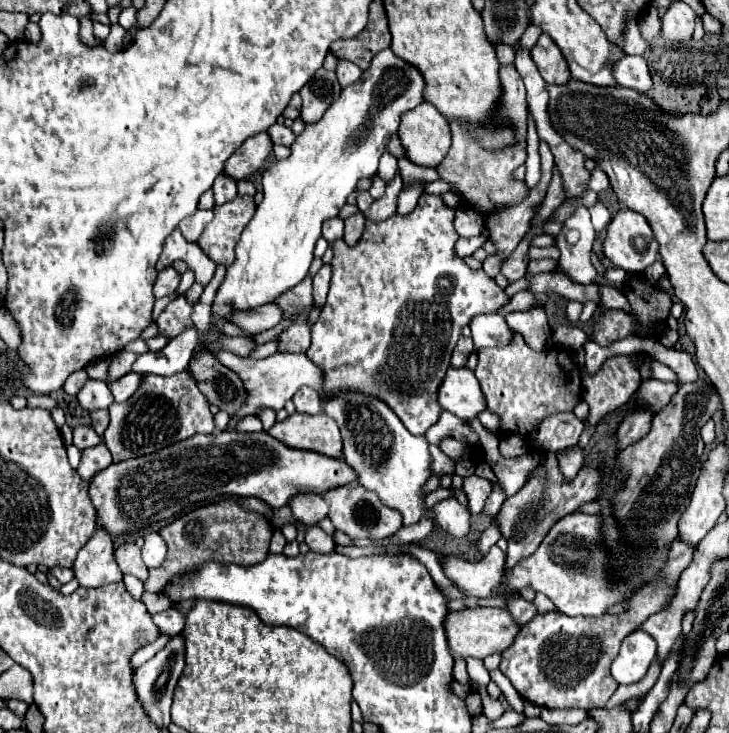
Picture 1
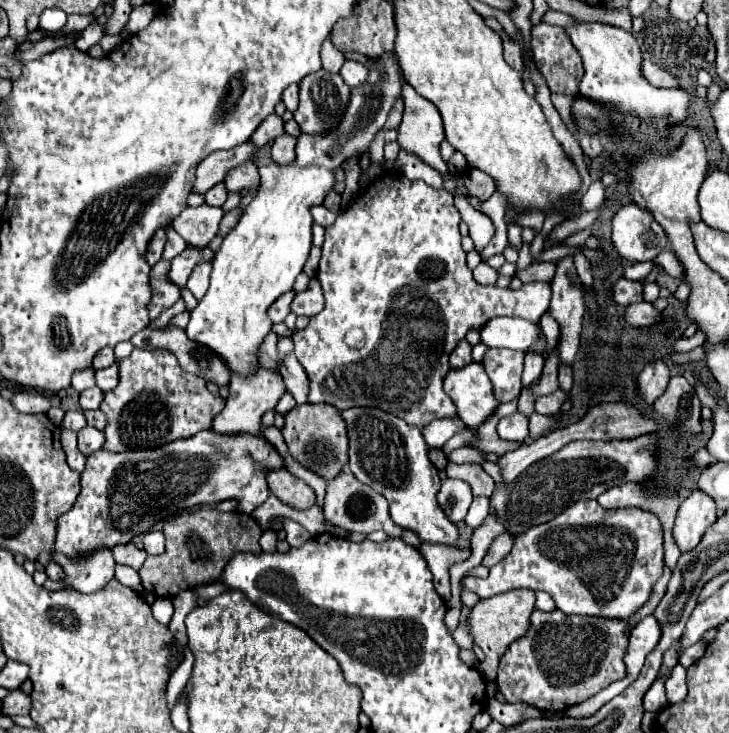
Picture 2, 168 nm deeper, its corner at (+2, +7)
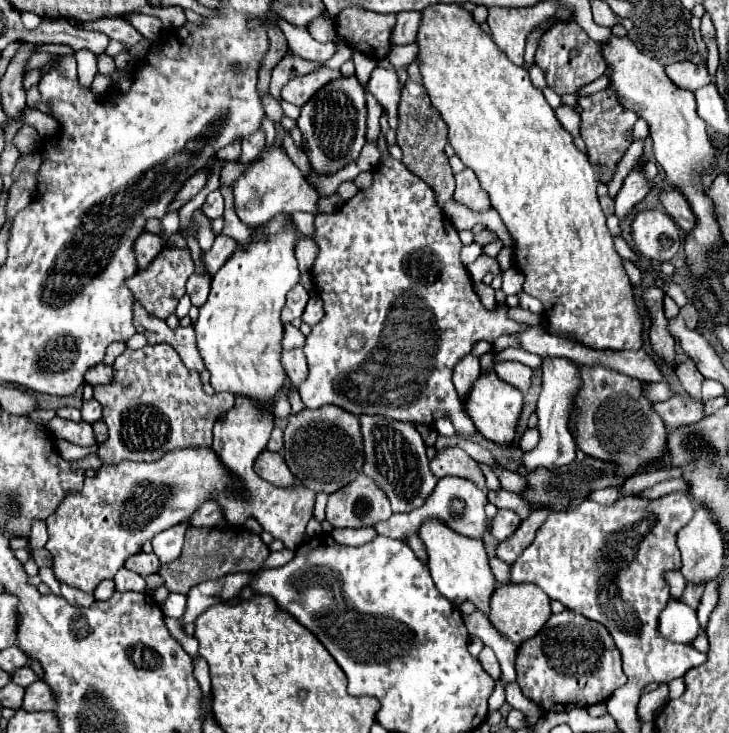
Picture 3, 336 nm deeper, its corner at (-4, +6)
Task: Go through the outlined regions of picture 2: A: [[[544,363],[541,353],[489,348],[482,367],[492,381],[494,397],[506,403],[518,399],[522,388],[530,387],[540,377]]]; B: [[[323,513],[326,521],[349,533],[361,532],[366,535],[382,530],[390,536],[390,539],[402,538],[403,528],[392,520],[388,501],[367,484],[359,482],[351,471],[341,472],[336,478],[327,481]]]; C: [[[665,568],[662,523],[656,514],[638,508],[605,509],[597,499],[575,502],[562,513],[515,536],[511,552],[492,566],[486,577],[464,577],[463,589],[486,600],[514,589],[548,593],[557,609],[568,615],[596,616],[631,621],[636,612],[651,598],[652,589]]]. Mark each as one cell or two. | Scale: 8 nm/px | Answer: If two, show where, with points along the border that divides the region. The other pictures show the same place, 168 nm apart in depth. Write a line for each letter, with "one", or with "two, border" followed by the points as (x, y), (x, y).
A: two, border (525, 353), (520, 377), (521, 388)
B: one
C: one

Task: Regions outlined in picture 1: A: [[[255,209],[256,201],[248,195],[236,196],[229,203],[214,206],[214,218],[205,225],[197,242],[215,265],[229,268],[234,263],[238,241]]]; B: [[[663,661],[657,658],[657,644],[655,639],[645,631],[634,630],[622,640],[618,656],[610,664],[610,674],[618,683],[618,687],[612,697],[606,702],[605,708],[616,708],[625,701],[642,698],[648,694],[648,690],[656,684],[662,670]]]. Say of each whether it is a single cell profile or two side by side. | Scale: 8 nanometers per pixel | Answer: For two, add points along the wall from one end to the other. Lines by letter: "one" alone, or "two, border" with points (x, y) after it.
A: one
B: two, border (656, 657), (641, 679), (633, 683), (618, 684)

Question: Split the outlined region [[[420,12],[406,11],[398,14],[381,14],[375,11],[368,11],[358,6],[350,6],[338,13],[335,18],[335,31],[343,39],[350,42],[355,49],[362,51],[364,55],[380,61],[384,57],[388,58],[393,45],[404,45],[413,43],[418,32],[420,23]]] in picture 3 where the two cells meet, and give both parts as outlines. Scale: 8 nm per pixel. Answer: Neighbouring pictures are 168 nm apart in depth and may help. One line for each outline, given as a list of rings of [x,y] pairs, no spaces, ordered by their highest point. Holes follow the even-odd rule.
[[[350,6],[335,18],[335,31],[364,55],[380,61],[388,58],[396,14],[381,14],[358,6]]]
[[[406,11],[396,14],[397,22],[392,32],[391,41],[393,45],[404,45],[413,43],[418,32],[420,23],[420,12]]]

